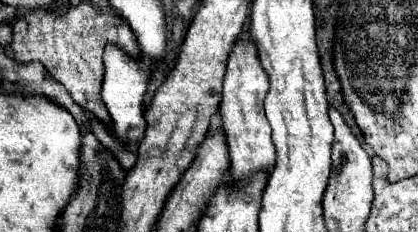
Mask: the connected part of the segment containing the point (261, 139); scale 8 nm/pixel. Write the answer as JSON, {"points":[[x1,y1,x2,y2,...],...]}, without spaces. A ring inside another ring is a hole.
{"points":[[250,35,238,37,230,59,228,59,228,71,224,77,224,91,222,91,222,103,220,103,220,117,222,125,228,137,232,167,230,175,234,183,248,181,254,175,270,175,276,167,276,145,272,141,270,123,262,111,262,99,266,95,266,73,262,67,258,67,258,55,254,55,254,45,250,43],[230,119,236,119,230,125]]}

